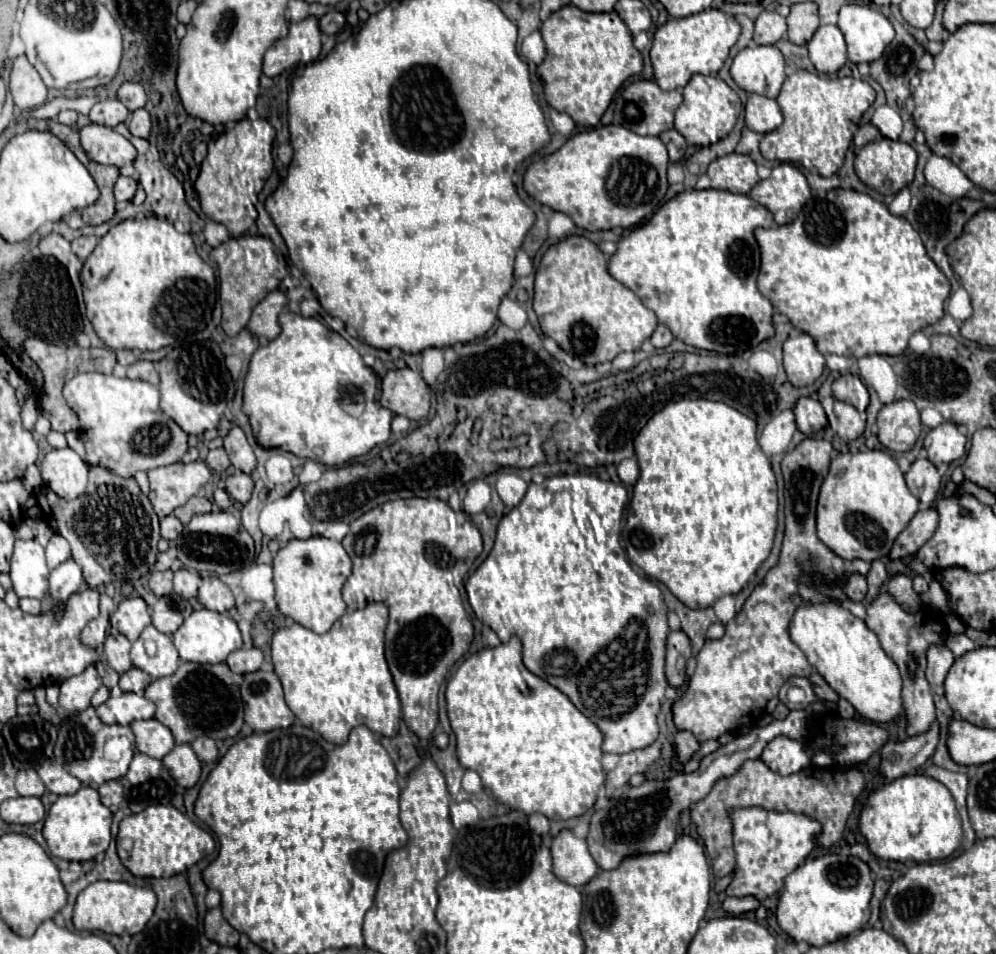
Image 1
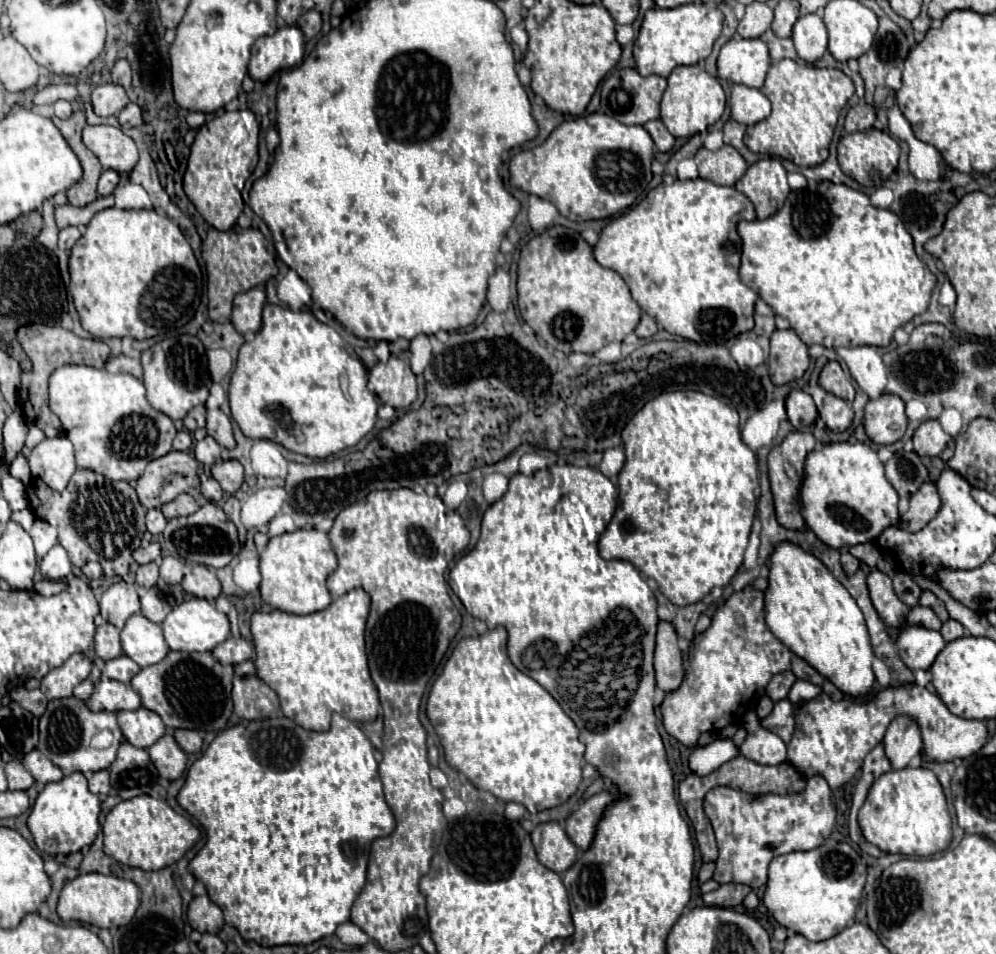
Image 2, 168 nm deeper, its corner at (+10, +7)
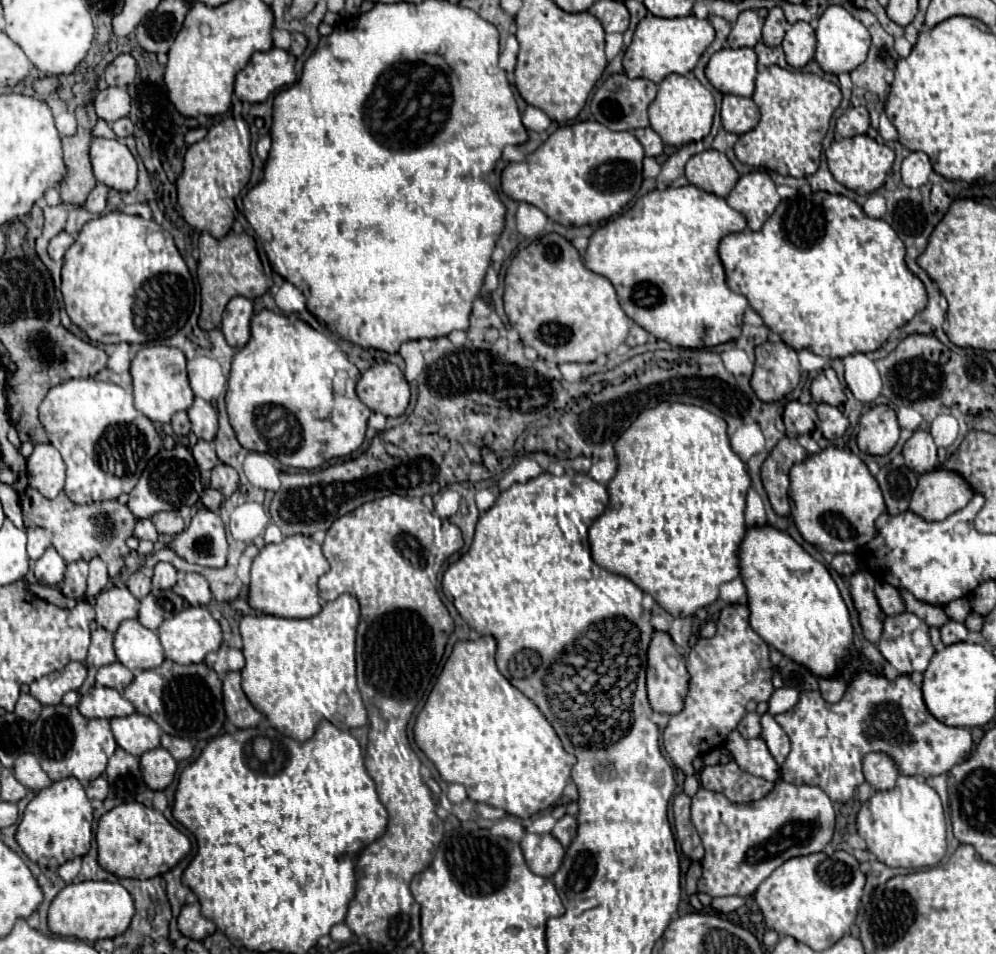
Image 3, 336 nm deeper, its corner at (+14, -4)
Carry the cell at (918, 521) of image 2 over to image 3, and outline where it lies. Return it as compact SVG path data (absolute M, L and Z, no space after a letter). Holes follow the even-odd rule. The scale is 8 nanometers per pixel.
M936 469L920 477L910 501L910 511L928 523L942 521L954 511L966 507L972 497L972 489L958 473Z

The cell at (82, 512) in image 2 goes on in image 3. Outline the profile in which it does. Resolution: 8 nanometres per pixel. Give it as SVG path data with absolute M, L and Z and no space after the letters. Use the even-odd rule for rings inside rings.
M28 487L20 495L20 505L24 513L24 525L52 531L54 535L52 545L66 563L72 563L78 559L90 563L94 557L100 557L108 565L110 577L120 575L124 567L124 559L130 553L126 539L134 533L134 523L136 523L132 511L126 505L118 503L116 499L78 505L70 501L66 493L60 493L56 499L46 499L32 487Z

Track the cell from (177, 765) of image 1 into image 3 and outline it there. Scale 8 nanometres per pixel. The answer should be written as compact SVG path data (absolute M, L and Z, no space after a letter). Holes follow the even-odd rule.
M156 747L140 757L140 767L146 785L152 791L164 791L174 781L178 765L164 747Z

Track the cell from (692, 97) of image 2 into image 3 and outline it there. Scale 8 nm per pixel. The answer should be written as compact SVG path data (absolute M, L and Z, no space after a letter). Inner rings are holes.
M694 73L668 75L658 85L658 95L652 101L648 113L650 113L650 127L662 137L662 141L670 147L682 147L692 141L702 141L710 133L716 103L712 93L694 77Z

